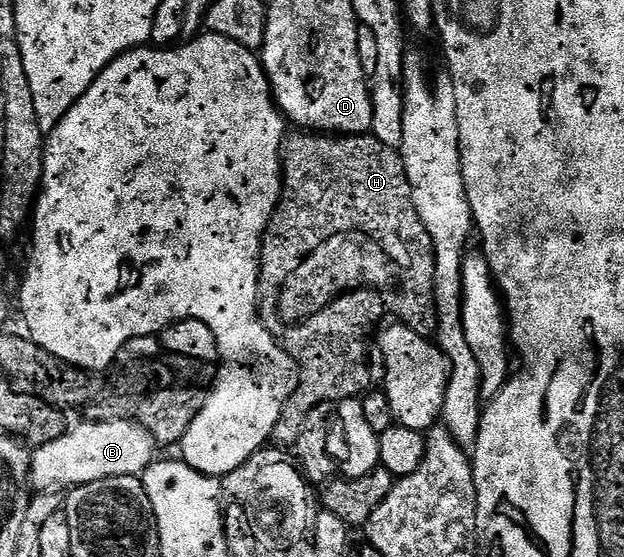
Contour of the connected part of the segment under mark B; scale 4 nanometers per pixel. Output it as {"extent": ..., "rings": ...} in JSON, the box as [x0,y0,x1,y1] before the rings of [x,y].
{"extent":[29,418,156,492],"rings":[[[130,418],[112,422],[83,420],[76,430],[75,427],[68,429],[66,434],[53,440],[53,444],[38,447],[32,453],[29,482],[39,492],[67,492],[113,476],[139,476],[156,457],[155,450],[155,439],[138,421]]]}

